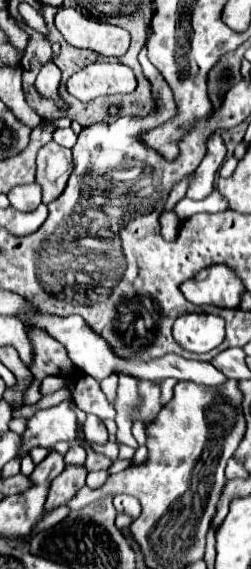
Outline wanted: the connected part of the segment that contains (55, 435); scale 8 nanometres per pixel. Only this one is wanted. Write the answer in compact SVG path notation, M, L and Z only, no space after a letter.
M67 397L51 409L37 411L29 419L27 431L23 433L23 451L19 453L19 457L27 455L29 449L37 445L51 449L59 441L71 441L77 431L77 415L71 405L73 397Z

